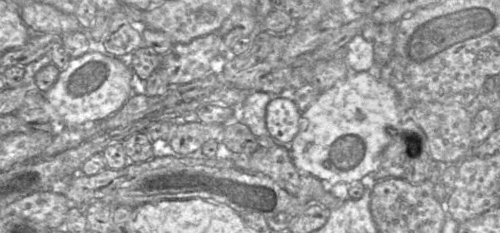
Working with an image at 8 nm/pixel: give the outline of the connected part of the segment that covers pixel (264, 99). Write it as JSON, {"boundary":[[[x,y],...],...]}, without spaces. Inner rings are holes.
{"boundary":[[[249,92],[241,106],[233,106],[233,119],[245,124],[257,138],[269,135],[266,126],[266,108],[273,97],[266,92]]]}

